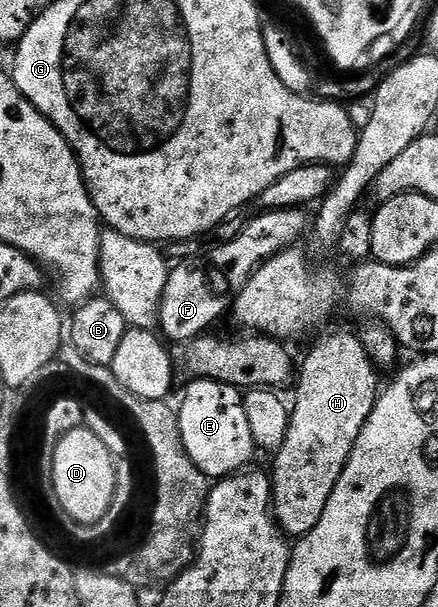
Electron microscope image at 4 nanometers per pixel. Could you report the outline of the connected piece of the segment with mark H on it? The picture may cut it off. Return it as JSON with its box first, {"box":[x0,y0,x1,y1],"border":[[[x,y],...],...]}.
{"box":[270,332,378,538],"border":[[[332,332],[329,336],[324,336],[312,349],[308,352],[308,357],[301,363],[298,368],[298,379],[295,381],[296,388],[296,404],[291,405],[292,417],[290,418],[290,426],[286,438],[282,442],[279,452],[275,453],[276,460],[270,467],[270,479],[272,481],[272,513],[276,516],[276,523],[284,529],[285,533],[292,538],[303,538],[307,536],[310,530],[314,530],[314,526],[318,526],[318,522],[322,518],[322,510],[326,510],[326,502],[330,502],[330,494],[334,494],[334,486],[338,486],[338,478],[342,478],[342,470],[346,466],[346,462],[350,458],[350,454],[354,450],[354,442],[358,442],[358,434],[362,434],[362,426],[366,426],[366,422],[370,418],[370,414],[376,405],[376,397],[378,395],[378,387],[376,388],[376,375],[378,369],[372,360],[366,354],[366,350],[362,346],[359,335],[353,332]]]}

